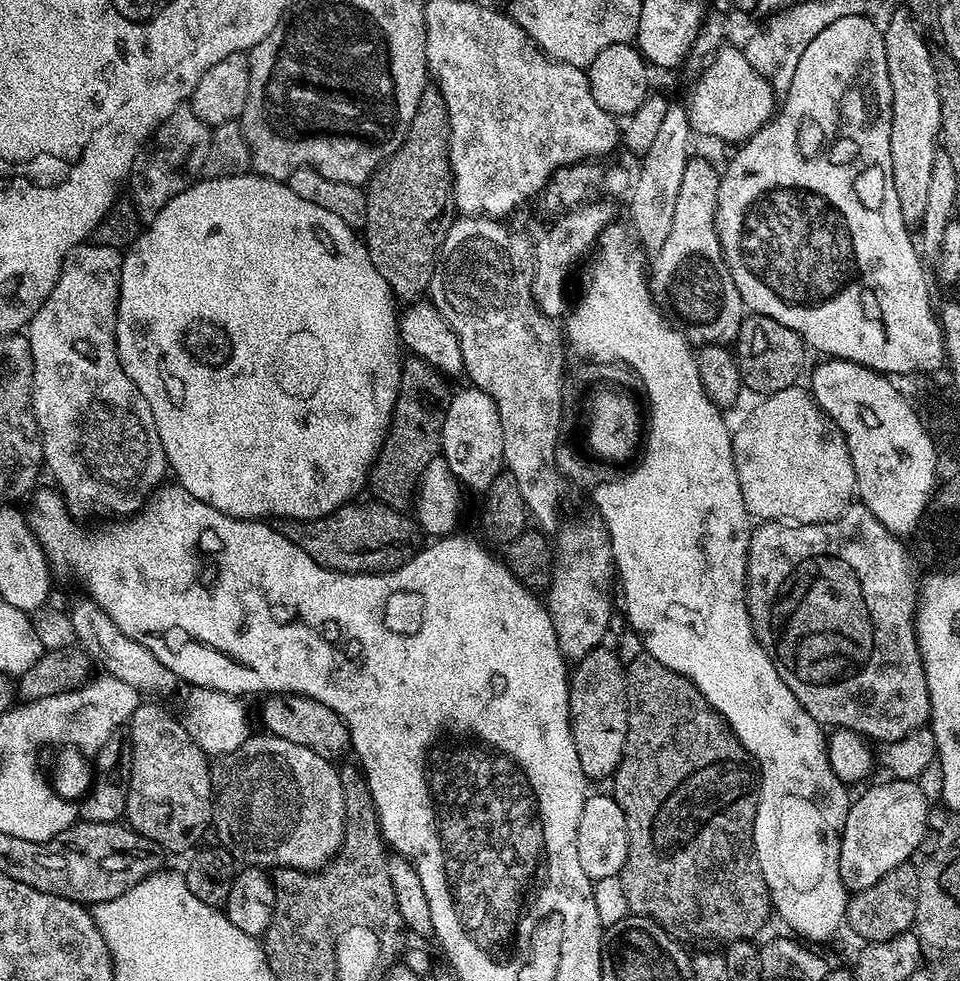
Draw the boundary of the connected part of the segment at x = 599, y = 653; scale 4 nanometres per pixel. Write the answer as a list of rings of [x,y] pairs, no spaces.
[[[608,646],[594,649],[575,665],[568,686],[568,723],[572,725],[574,746],[585,777],[589,781],[607,781],[624,757],[628,737],[626,664]]]

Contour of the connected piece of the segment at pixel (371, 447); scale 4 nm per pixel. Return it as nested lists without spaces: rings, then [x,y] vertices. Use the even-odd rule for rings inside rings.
[[[245,174],[232,177],[220,177],[217,180],[197,179],[185,192],[165,204],[159,212],[155,213],[152,225],[147,225],[146,231],[135,241],[136,252],[128,252],[124,257],[122,274],[120,275],[120,308],[116,312],[116,352],[120,356],[120,364],[124,373],[136,384],[137,390],[146,398],[150,410],[154,414],[156,435],[159,443],[164,443],[164,456],[168,459],[170,467],[176,471],[175,479],[180,487],[190,490],[194,498],[222,510],[227,516],[236,516],[240,520],[259,520],[280,516],[284,520],[316,520],[319,516],[329,516],[331,512],[338,512],[345,504],[355,501],[356,496],[363,490],[364,484],[369,483],[370,473],[376,460],[380,457],[380,448],[388,437],[388,430],[392,427],[392,411],[400,393],[400,369],[402,367],[402,345],[400,343],[400,325],[398,323],[397,297],[392,287],[378,274],[374,262],[368,253],[368,245],[358,237],[357,229],[349,226],[338,214],[310,202],[299,196],[283,179],[259,174]]]

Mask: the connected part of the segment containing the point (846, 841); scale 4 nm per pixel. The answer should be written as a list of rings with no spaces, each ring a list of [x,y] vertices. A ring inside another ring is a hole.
[[[888,778],[885,784],[876,784],[873,788],[866,789],[857,800],[855,797],[851,801],[848,817],[840,834],[840,873],[849,890],[874,886],[874,882],[890,874],[890,870],[913,859],[916,847],[923,842],[924,835],[928,832],[928,796],[918,784],[915,779]]]

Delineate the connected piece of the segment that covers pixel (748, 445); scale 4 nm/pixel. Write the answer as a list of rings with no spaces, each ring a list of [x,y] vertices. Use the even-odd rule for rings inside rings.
[[[803,387],[787,388],[765,395],[764,400],[752,412],[752,417],[744,424],[744,429],[738,431],[732,437],[732,453],[736,463],[736,473],[738,482],[742,490],[744,505],[748,508],[749,517],[755,518],[760,522],[791,522],[794,524],[827,524],[837,520],[838,517],[847,510],[853,503],[852,495],[856,492],[856,464],[852,461],[852,452],[848,449],[848,440],[844,437],[844,432],[839,423],[833,420],[827,412],[824,412],[817,404],[816,399],[807,391],[803,392]]]

